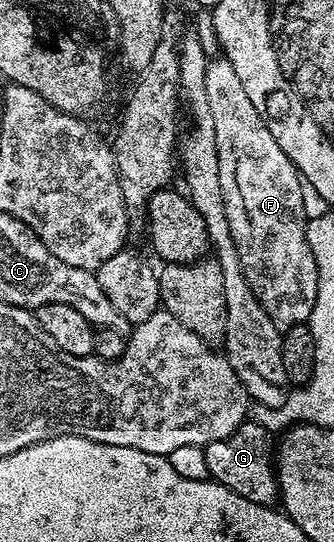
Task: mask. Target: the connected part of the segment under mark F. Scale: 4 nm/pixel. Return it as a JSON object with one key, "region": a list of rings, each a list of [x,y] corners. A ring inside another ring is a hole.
{"region":[[[216,58],[209,63],[206,94],[210,102],[210,114],[214,114],[218,178],[224,191],[226,218],[230,222],[230,234],[234,238],[246,282],[250,282],[250,290],[254,290],[258,302],[262,302],[262,310],[270,314],[276,328],[287,330],[299,324],[307,325],[318,298],[318,266],[306,238],[309,218],[302,206],[305,189],[302,177],[282,146],[278,146],[274,134],[270,134],[267,120],[262,119],[258,110],[254,110],[254,102],[250,102],[242,87],[242,78],[238,78],[237,71],[226,58]]]}

